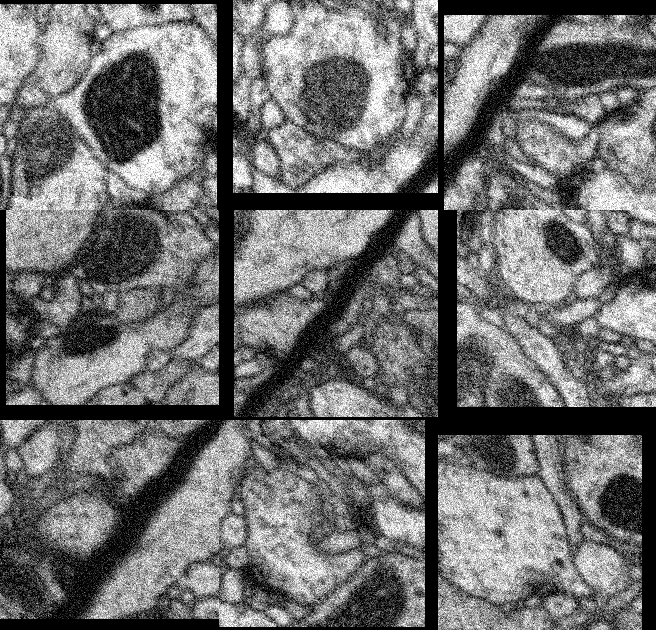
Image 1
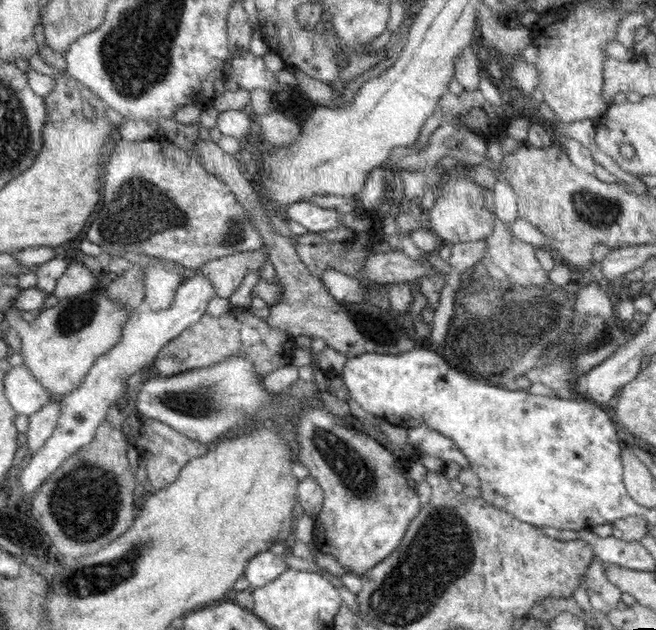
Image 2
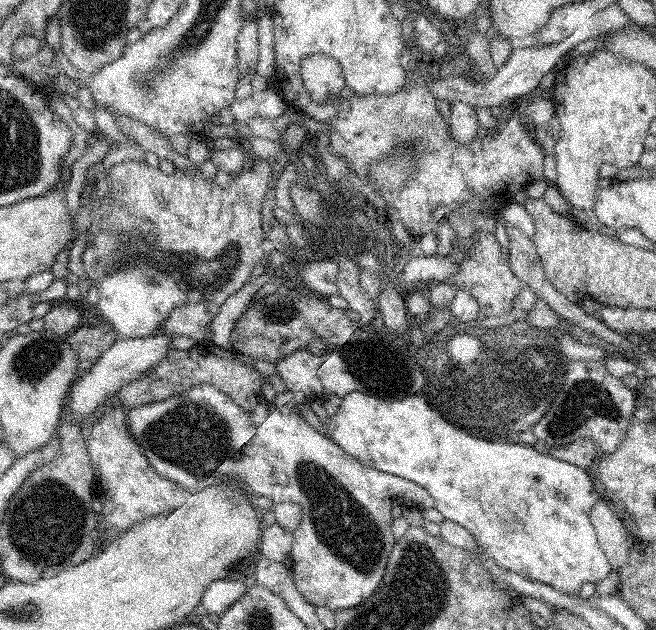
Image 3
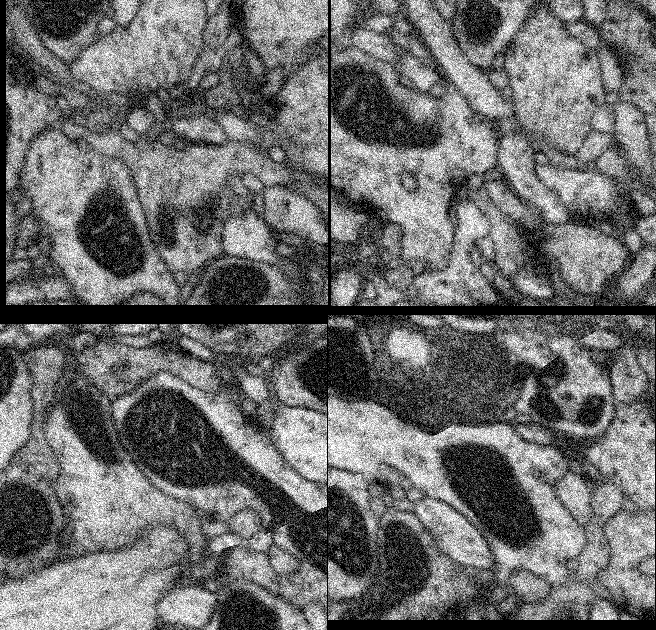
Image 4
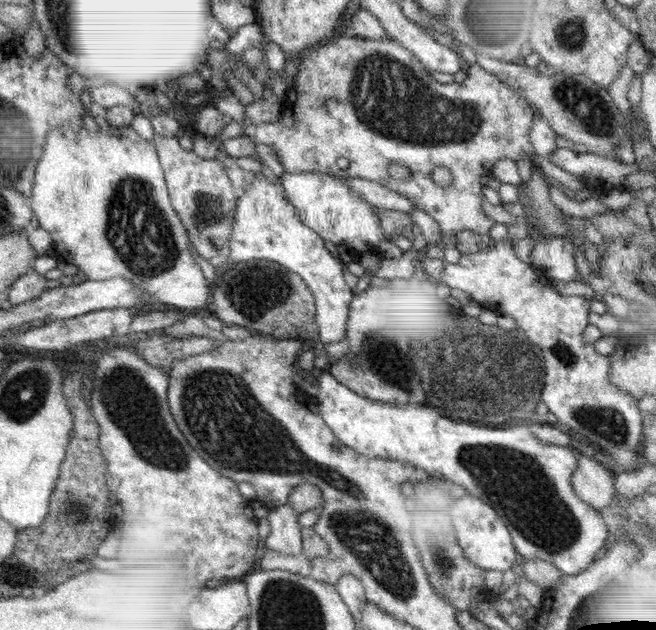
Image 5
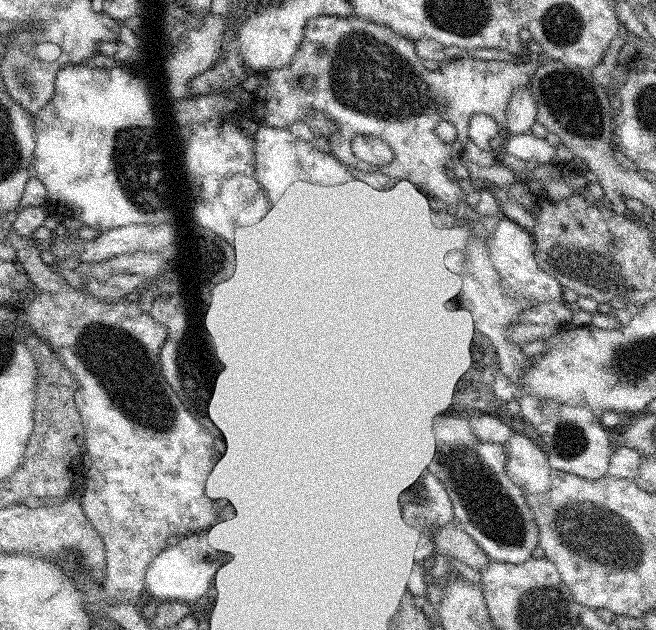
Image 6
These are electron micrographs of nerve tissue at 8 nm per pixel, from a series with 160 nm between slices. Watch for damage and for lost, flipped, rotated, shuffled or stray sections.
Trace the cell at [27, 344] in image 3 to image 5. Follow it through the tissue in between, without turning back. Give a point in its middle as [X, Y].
[27, 411]

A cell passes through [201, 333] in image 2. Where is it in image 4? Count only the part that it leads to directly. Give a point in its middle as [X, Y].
[118, 370]

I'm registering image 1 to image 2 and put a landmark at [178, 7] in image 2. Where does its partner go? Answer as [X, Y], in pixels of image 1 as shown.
[163, 63]

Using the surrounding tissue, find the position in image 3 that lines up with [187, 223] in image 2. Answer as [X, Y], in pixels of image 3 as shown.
[177, 265]

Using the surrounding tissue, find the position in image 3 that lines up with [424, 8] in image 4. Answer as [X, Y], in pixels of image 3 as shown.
[461, 35]

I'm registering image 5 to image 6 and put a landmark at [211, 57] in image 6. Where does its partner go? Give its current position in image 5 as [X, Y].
[244, 86]

